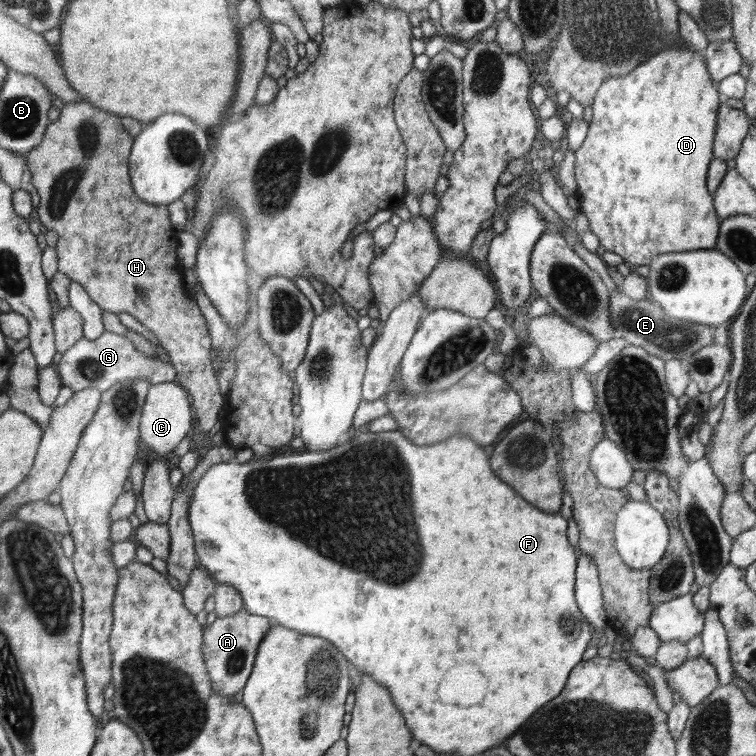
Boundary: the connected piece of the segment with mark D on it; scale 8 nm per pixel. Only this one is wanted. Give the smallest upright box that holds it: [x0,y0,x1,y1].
[574,44,720,268]

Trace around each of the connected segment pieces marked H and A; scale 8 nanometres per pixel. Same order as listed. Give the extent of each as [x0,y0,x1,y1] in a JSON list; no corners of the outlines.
[[23,102,225,434],[202,606,273,697]]

